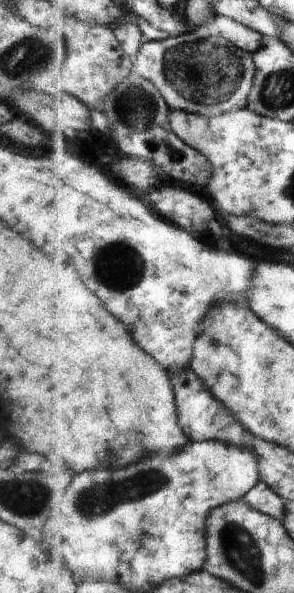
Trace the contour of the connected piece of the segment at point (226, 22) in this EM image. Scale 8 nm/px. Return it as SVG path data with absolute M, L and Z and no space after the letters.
M217 16L213 24L217 24L219 32L227 40L230 40L233 44L237 44L243 50L256 53L262 47L264 34L258 30L249 28L249 26L238 20L225 16Z

